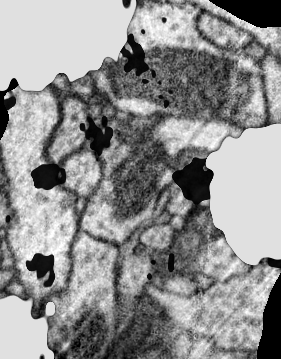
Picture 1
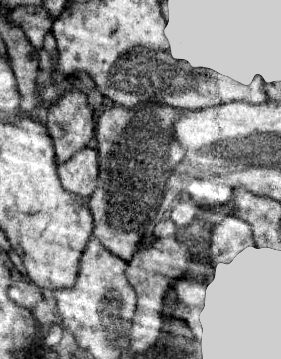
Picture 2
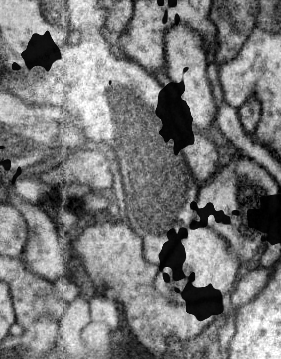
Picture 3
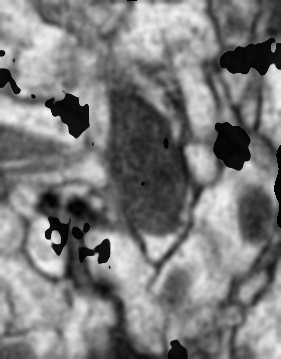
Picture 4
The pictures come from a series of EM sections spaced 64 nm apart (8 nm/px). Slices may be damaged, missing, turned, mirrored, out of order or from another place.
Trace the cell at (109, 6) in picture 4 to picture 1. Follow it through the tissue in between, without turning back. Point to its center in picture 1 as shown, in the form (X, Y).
(217, 30)

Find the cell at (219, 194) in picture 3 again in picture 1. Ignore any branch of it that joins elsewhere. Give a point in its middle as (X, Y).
(44, 222)

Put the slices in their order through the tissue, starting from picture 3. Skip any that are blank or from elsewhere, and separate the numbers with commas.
3, 4, 2, 1

